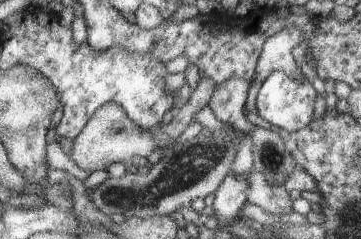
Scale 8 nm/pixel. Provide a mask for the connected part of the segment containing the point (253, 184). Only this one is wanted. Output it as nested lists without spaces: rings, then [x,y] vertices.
[[[258,170],[248,173],[250,190],[248,201],[259,206],[264,212],[274,216],[288,214],[294,210],[294,200],[290,198],[290,192],[284,186],[272,186],[272,183]]]

